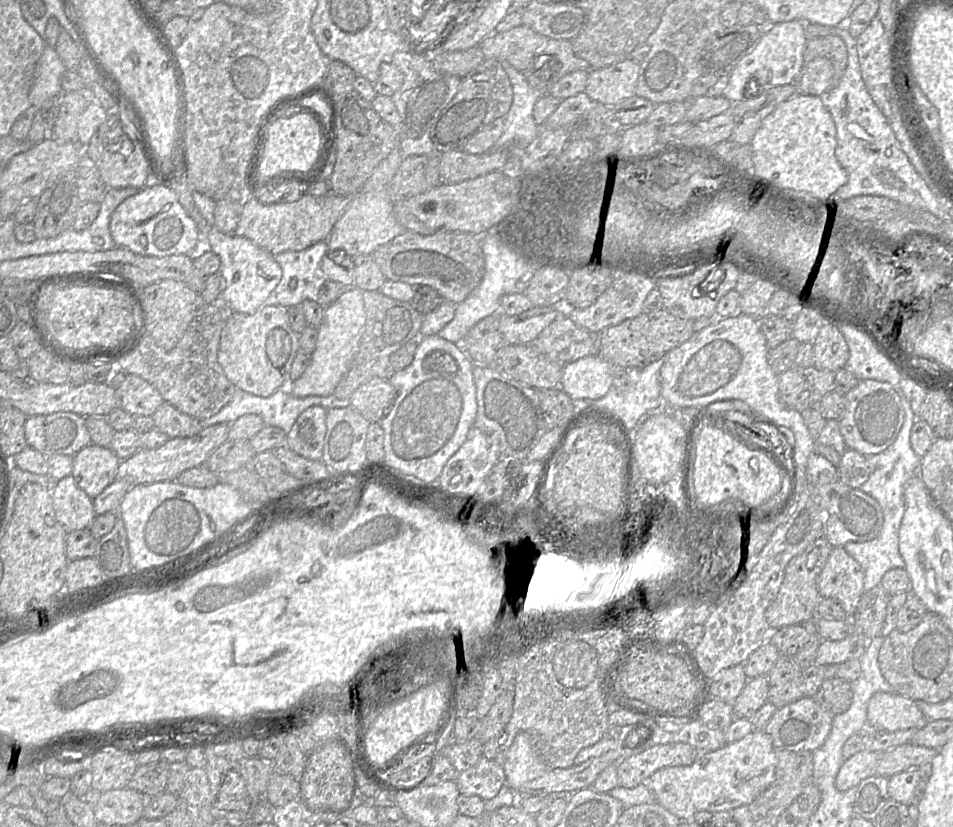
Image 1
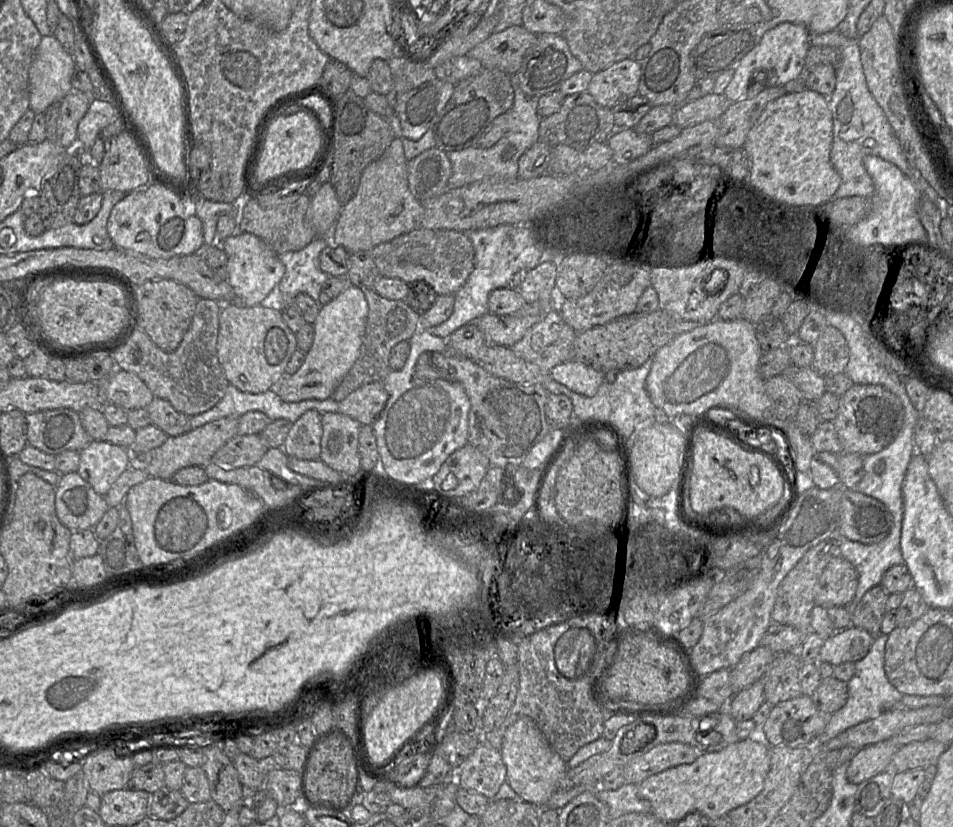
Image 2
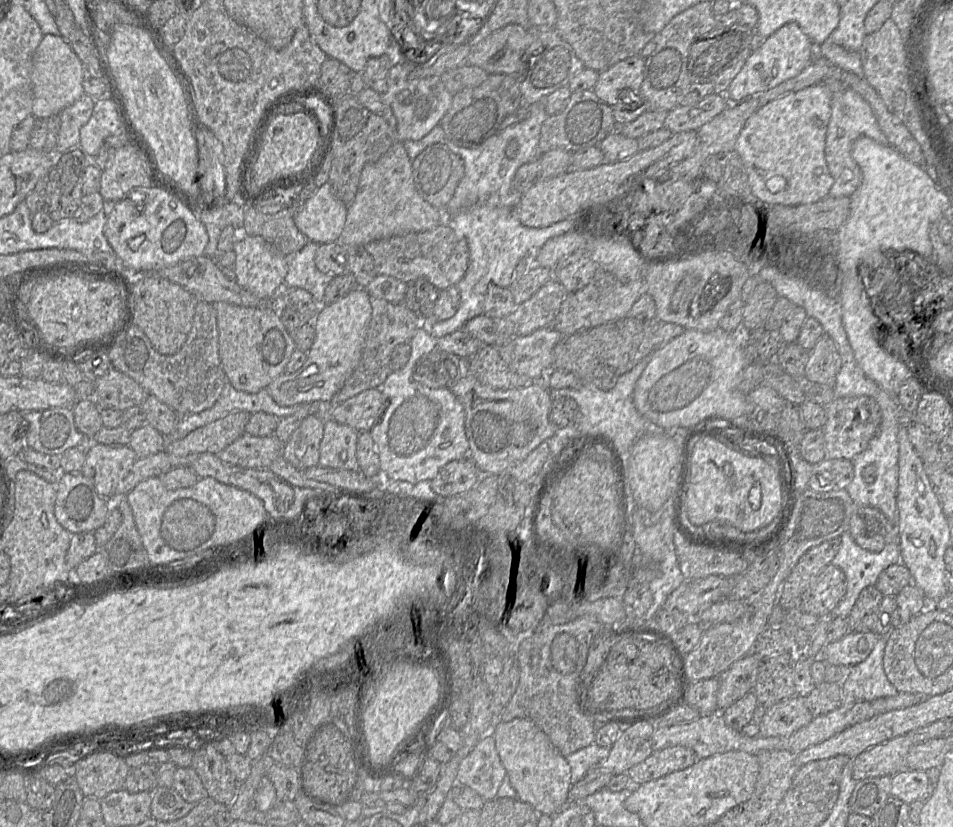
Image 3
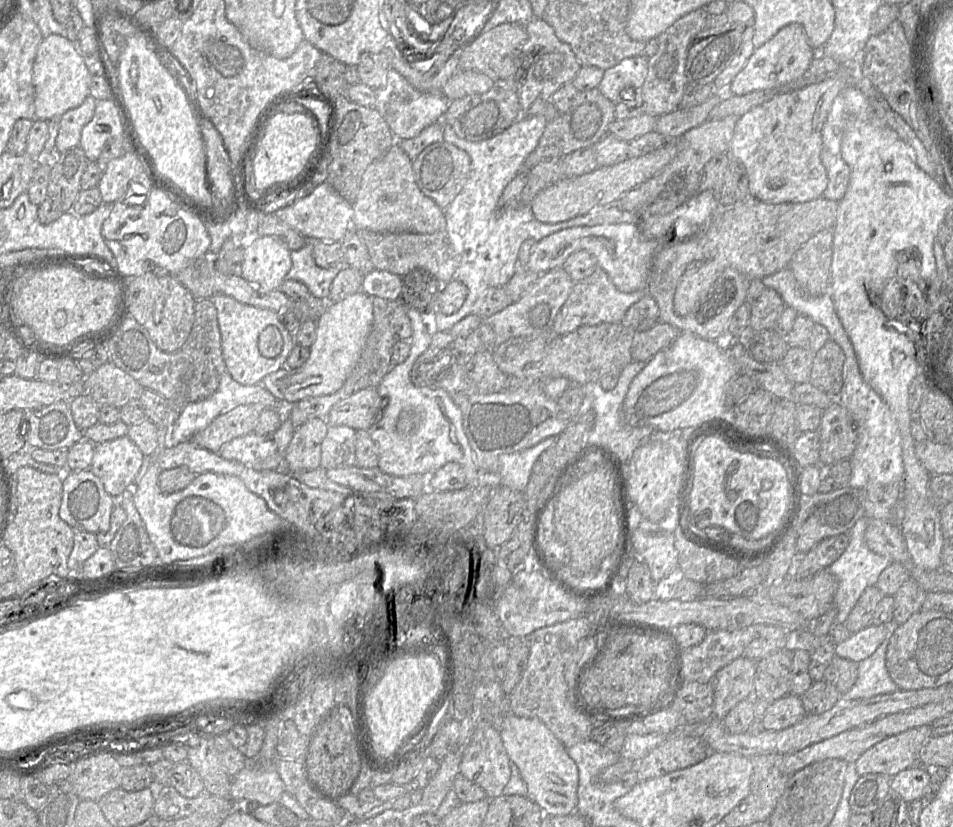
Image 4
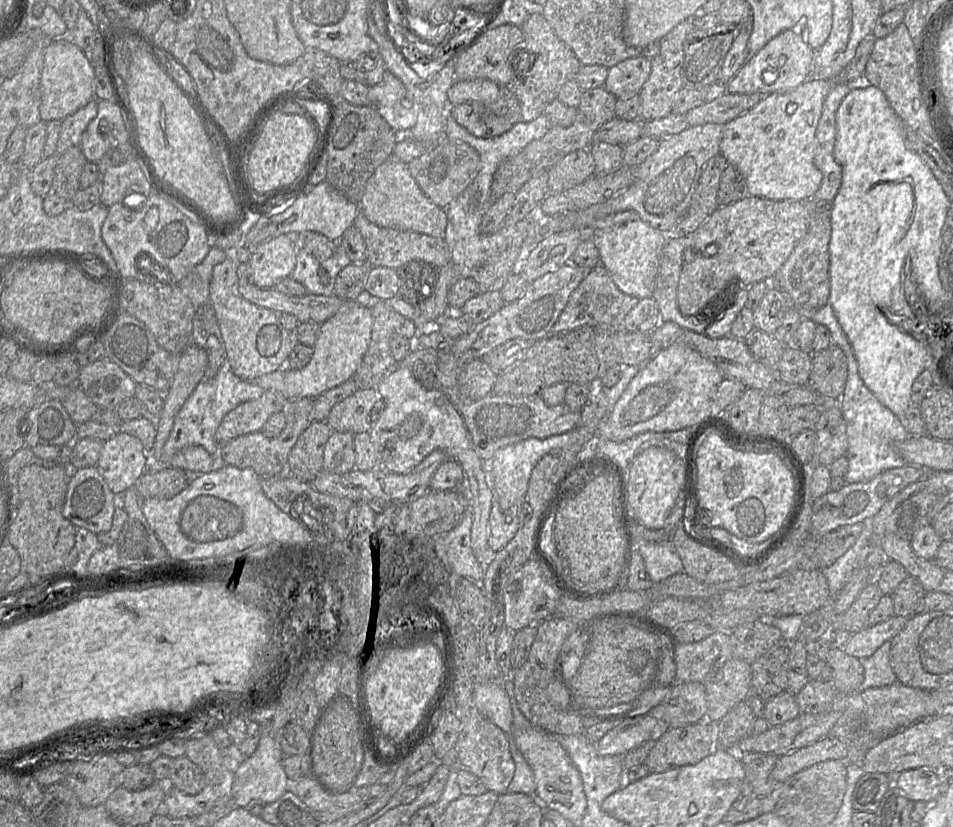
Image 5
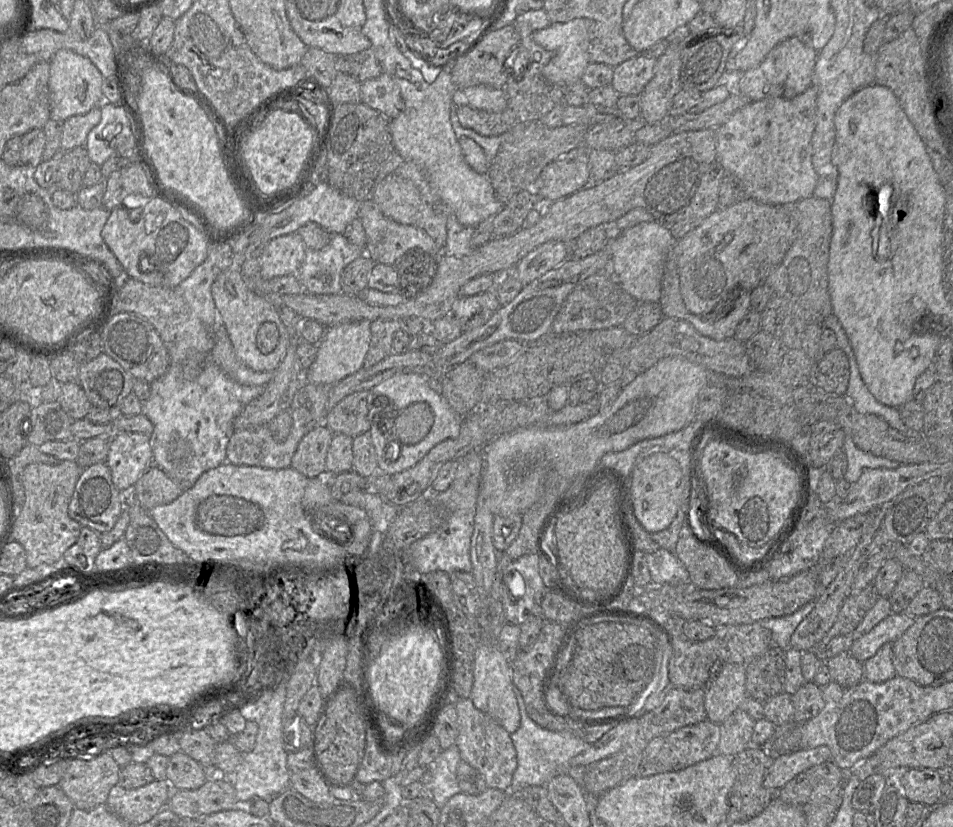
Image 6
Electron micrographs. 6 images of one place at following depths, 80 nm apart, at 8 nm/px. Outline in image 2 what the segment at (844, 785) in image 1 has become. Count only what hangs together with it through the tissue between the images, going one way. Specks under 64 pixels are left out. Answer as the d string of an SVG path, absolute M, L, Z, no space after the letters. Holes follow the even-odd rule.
M888 740L862 748L848 762L846 778L849 783L861 782L885 772L895 752L902 746L896 746Z

